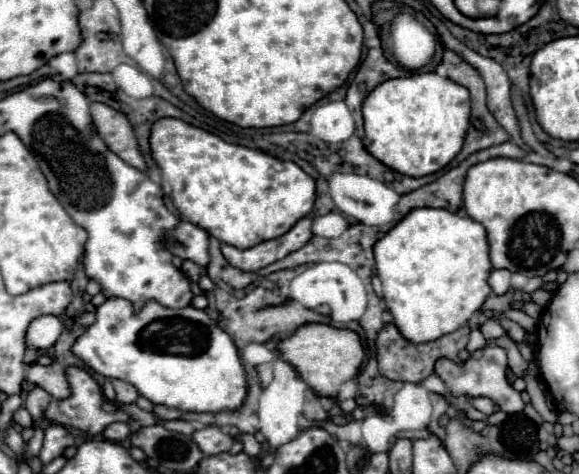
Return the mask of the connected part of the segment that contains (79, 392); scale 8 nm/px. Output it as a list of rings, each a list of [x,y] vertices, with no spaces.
[[[68,367],[64,371],[64,375],[66,375],[66,379],[70,383],[70,397],[66,397],[66,399],[52,399],[48,403],[48,409],[44,411],[44,419],[46,421],[58,423],[58,425],[64,425],[64,427],[74,427],[74,429],[80,429],[80,431],[84,431],[88,435],[102,433],[110,423],[116,423],[116,421],[128,423],[130,421],[130,415],[126,411],[116,411],[116,413],[102,411],[102,401],[104,401],[102,389],[100,389],[96,379],[86,369]]]

